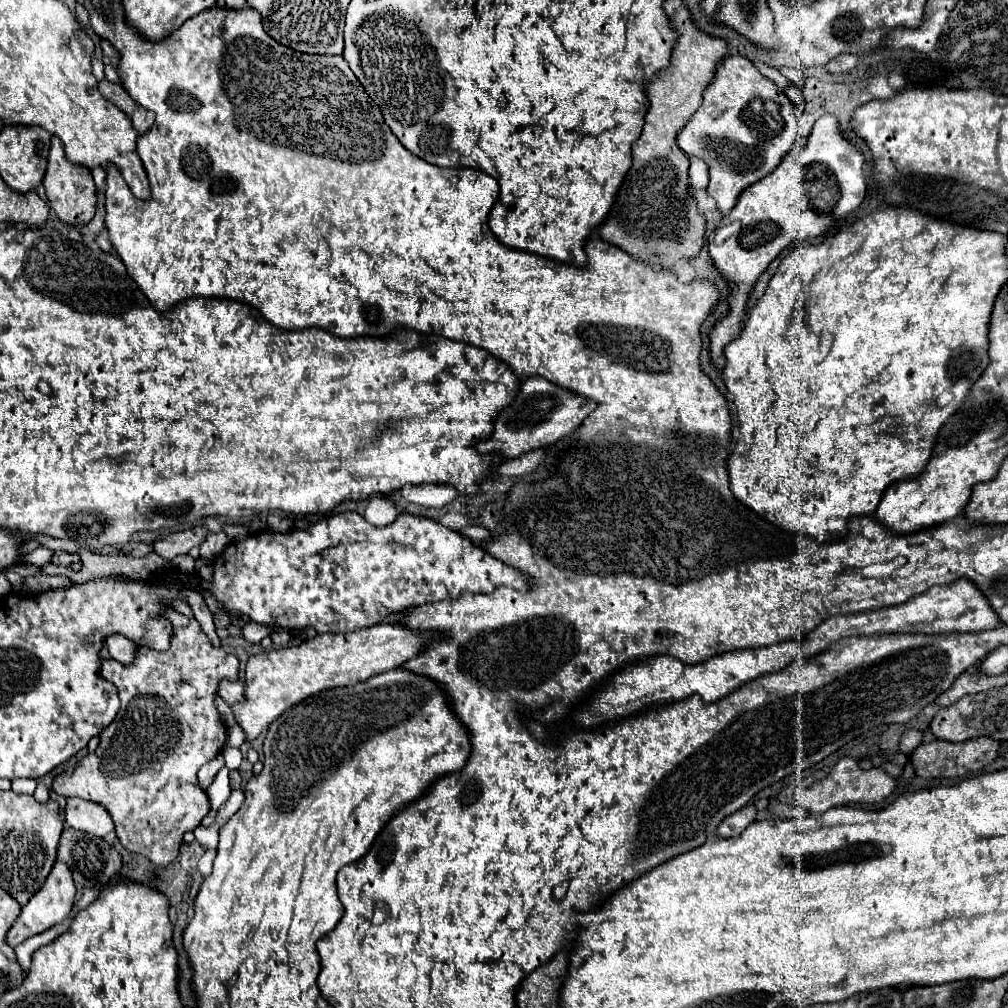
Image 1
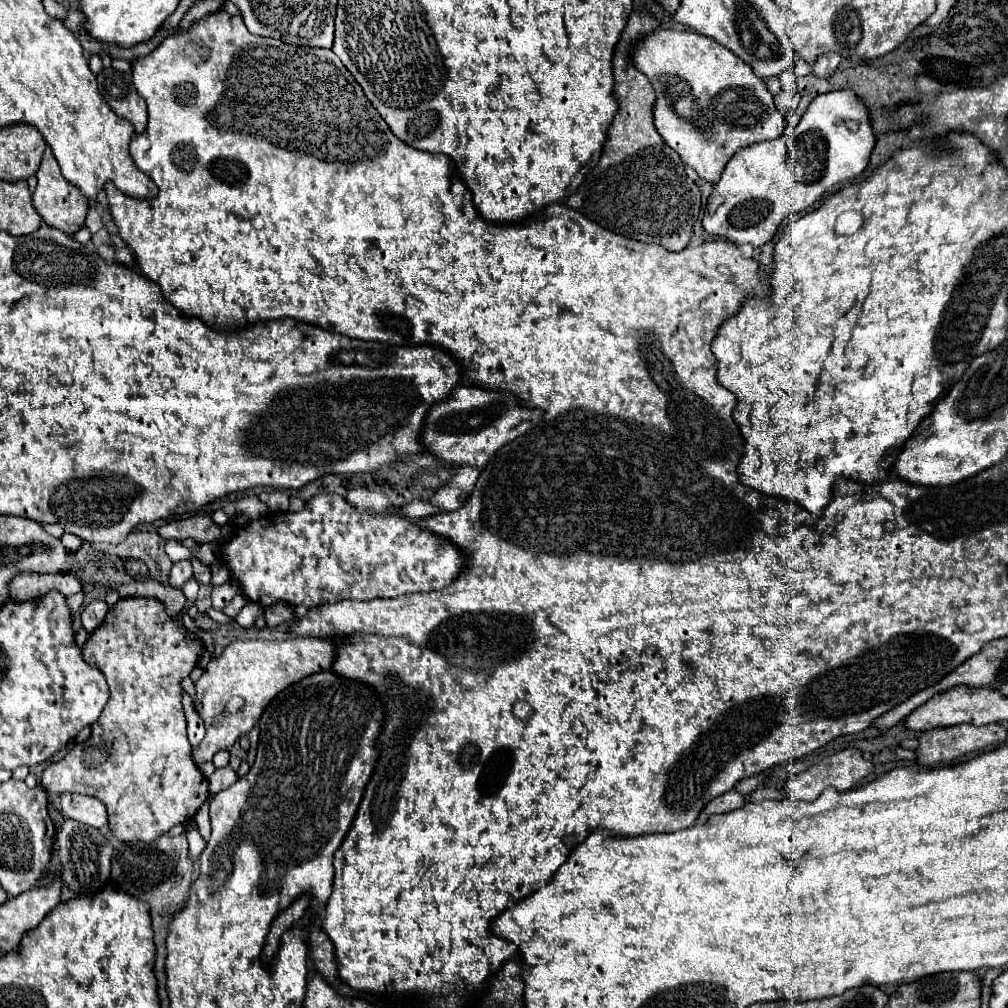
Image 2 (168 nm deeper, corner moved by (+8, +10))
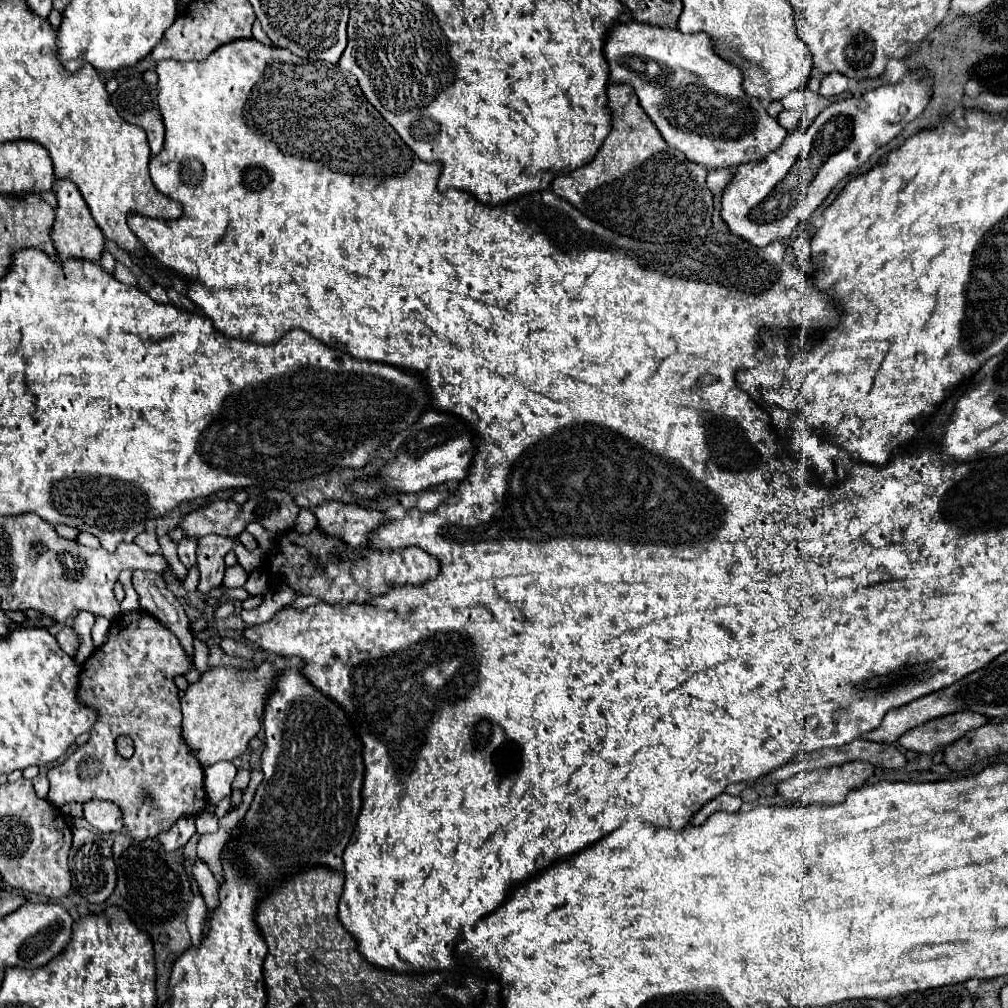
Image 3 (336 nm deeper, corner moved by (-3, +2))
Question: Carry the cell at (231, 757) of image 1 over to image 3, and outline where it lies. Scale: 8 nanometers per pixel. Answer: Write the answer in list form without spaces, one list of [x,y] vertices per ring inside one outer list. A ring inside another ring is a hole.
[[[216,762],[204,770],[204,790],[210,804],[220,802],[232,792],[232,780],[236,776],[236,766],[232,762]]]

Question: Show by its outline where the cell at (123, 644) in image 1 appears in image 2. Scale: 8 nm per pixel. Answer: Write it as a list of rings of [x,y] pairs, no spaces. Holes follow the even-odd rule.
[[[95,600],[95,602],[91,602],[87,608],[85,608],[85,612],[81,614],[81,622],[83,622],[83,628],[91,634],[91,632],[95,632],[99,626],[101,626],[101,622],[105,620],[105,614],[109,612],[109,604],[105,602],[105,600]]]

